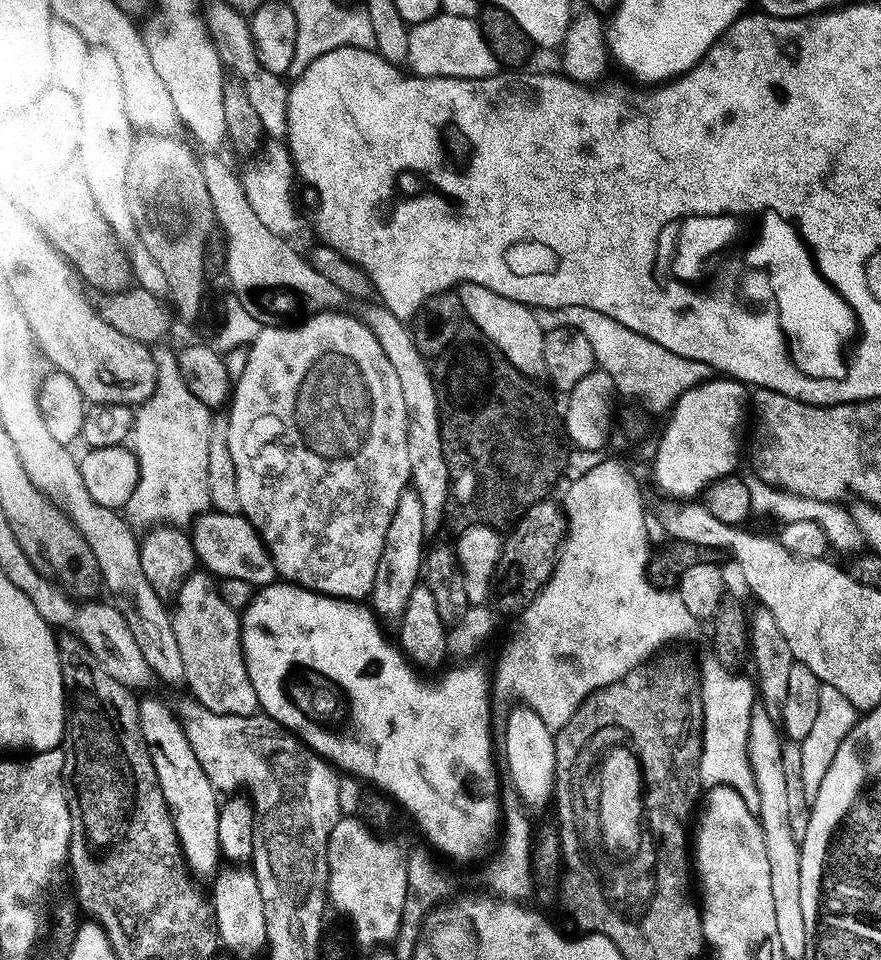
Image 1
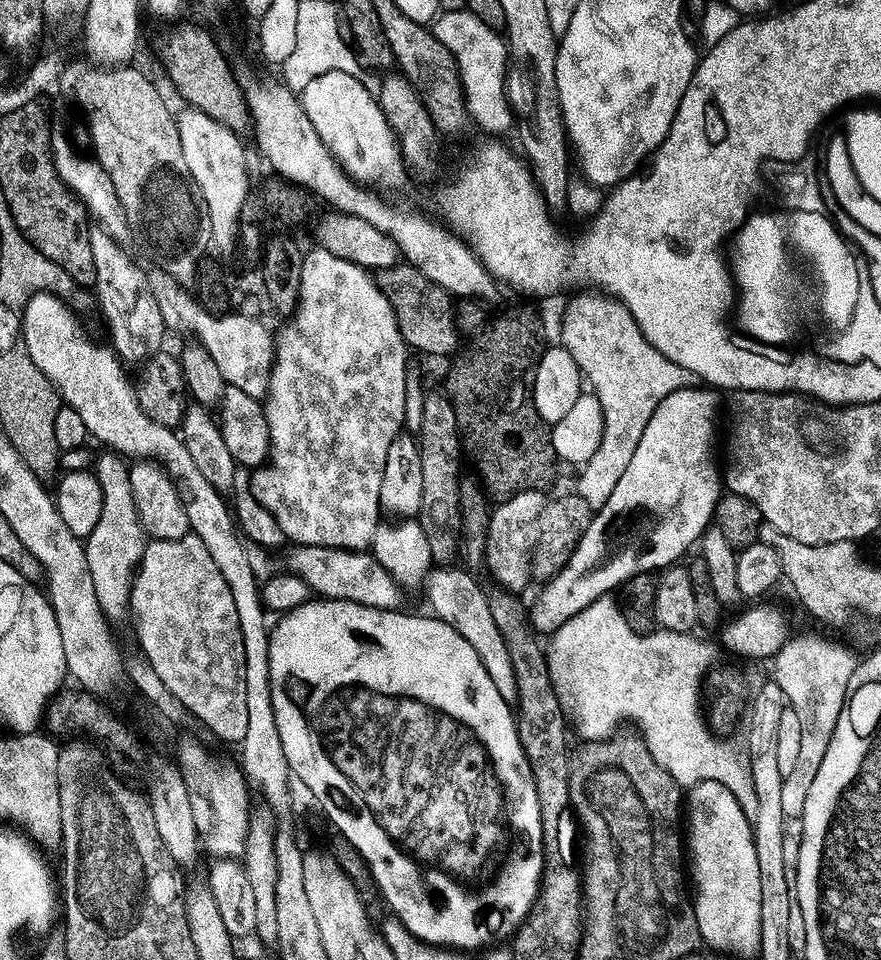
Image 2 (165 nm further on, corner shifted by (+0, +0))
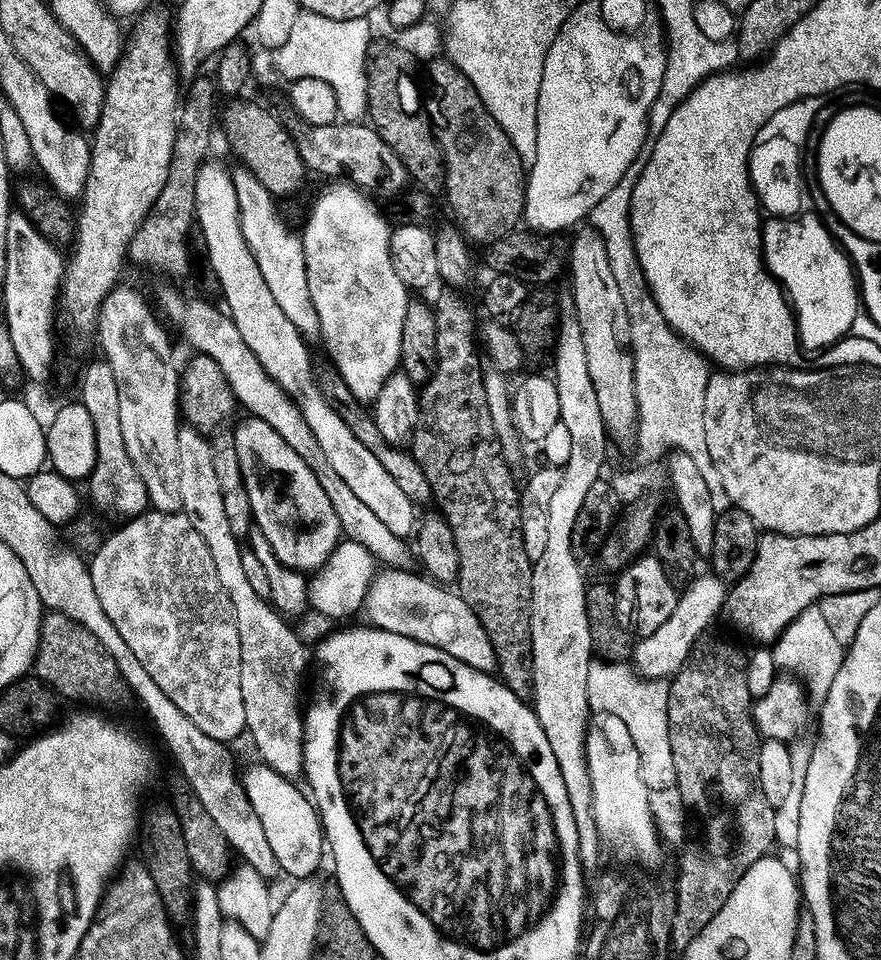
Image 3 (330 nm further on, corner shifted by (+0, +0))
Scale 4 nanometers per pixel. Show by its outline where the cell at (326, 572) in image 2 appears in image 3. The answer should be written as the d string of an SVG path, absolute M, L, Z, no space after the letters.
M384 568L375 573L362 607L369 618L367 621L388 633L402 634L411 640L434 646L479 672L493 673L496 669L493 647L481 622L466 606L465 600L459 593L421 573L406 571L404 568Z

